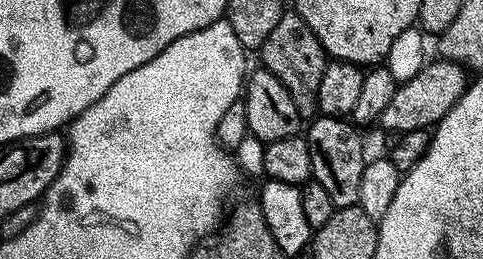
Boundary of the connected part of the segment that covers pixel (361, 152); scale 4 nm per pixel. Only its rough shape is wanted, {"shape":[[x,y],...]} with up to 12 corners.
{"shape":[[349,119],[305,129],[312,179],[335,208],[352,208],[368,161]]}

